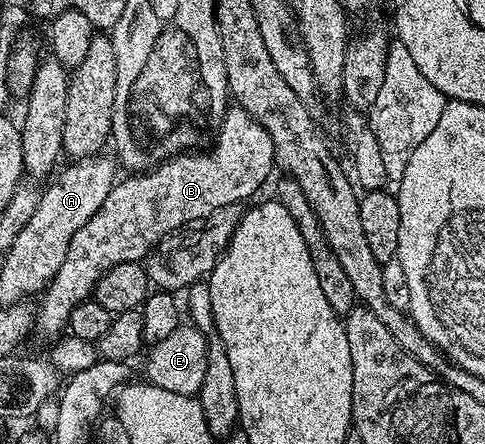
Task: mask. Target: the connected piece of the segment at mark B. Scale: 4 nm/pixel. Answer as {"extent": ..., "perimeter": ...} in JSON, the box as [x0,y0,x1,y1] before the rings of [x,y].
{"extent":[35,105,275,340],"perimeter":[[[232,105],[218,123],[219,131],[215,134],[215,150],[208,154],[200,152],[184,152],[159,163],[154,170],[135,172],[127,179],[116,181],[105,202],[82,224],[74,233],[69,243],[68,252],[61,268],[53,276],[41,297],[37,302],[35,315],[35,330],[43,333],[45,337],[55,340],[67,330],[67,321],[77,308],[77,304],[88,301],[95,293],[97,280],[109,272],[117,264],[129,264],[130,262],[143,262],[151,249],[158,244],[167,234],[171,234],[177,228],[188,226],[190,222],[199,222],[205,216],[217,212],[217,208],[237,206],[246,203],[246,198],[251,198],[267,182],[271,170],[275,166],[275,153],[273,142],[269,140],[269,134],[265,132],[249,112],[245,112],[240,106]]]}

